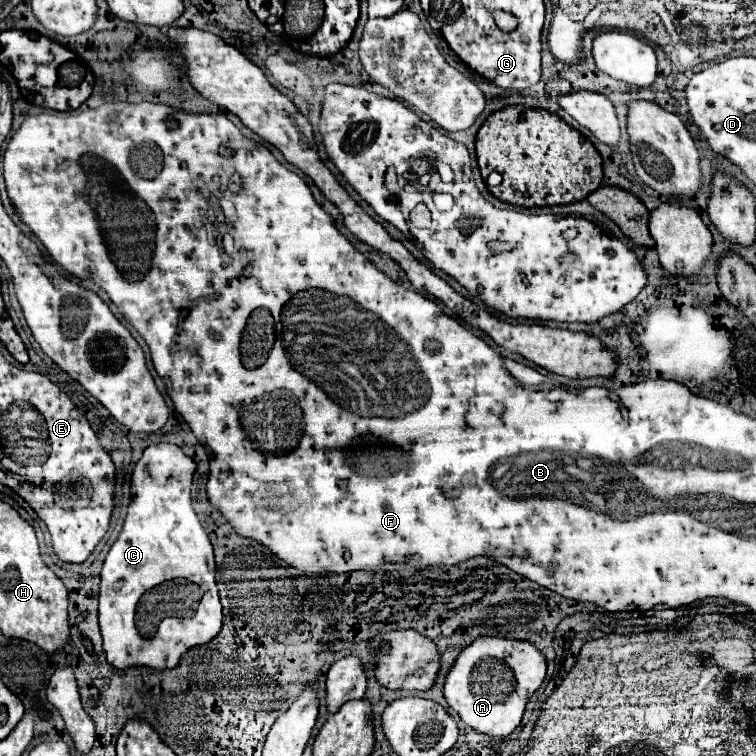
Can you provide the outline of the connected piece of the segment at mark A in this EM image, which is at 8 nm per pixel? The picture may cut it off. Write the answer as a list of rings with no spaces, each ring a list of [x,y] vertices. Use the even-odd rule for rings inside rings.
[[[480,637],[464,647],[444,683],[444,697],[460,719],[492,737],[510,735],[522,721],[526,701],[542,685],[546,675],[544,655],[528,641]]]

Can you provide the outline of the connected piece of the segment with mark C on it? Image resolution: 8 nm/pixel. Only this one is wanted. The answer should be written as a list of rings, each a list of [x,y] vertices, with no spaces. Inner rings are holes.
[[[158,443],[150,445],[142,459],[136,463],[132,473],[132,503],[128,505],[128,515],[124,521],[124,529],[116,543],[112,545],[110,553],[106,555],[104,567],[102,567],[102,585],[100,585],[100,631],[104,639],[104,653],[108,665],[114,669],[126,671],[130,667],[148,667],[148,669],[174,669],[180,661],[180,657],[202,643],[212,641],[222,627],[222,605],[216,589],[216,565],[214,565],[214,553],[208,535],[204,533],[196,513],[192,511],[190,503],[190,487],[192,487],[192,475],[196,471],[196,463],[182,453],[180,447],[170,443]],[[168,579],[188,579],[204,591],[204,597],[200,601],[200,607],[192,619],[164,619],[160,623],[160,629],[154,639],[140,637],[136,625],[134,625],[134,613],[140,597],[152,589],[162,585]]]

